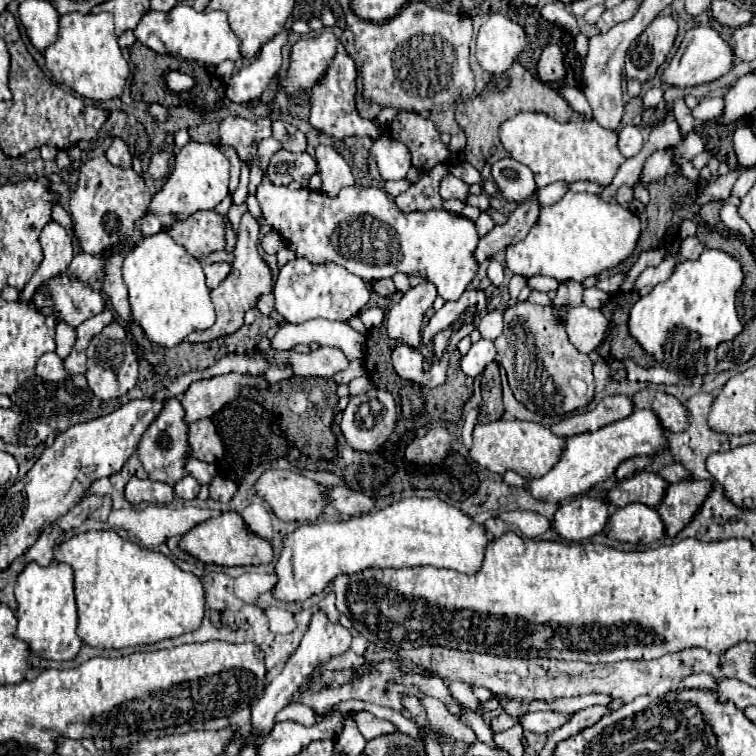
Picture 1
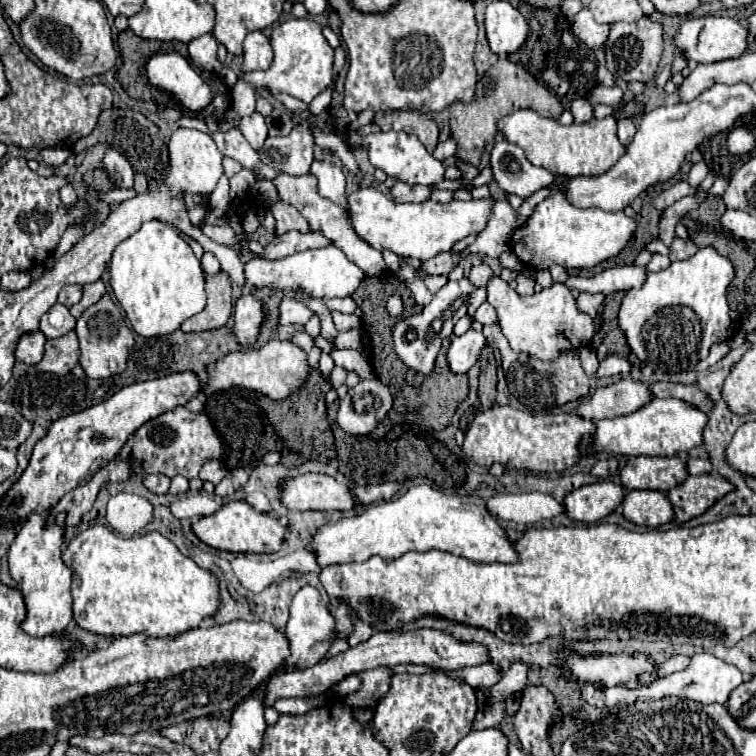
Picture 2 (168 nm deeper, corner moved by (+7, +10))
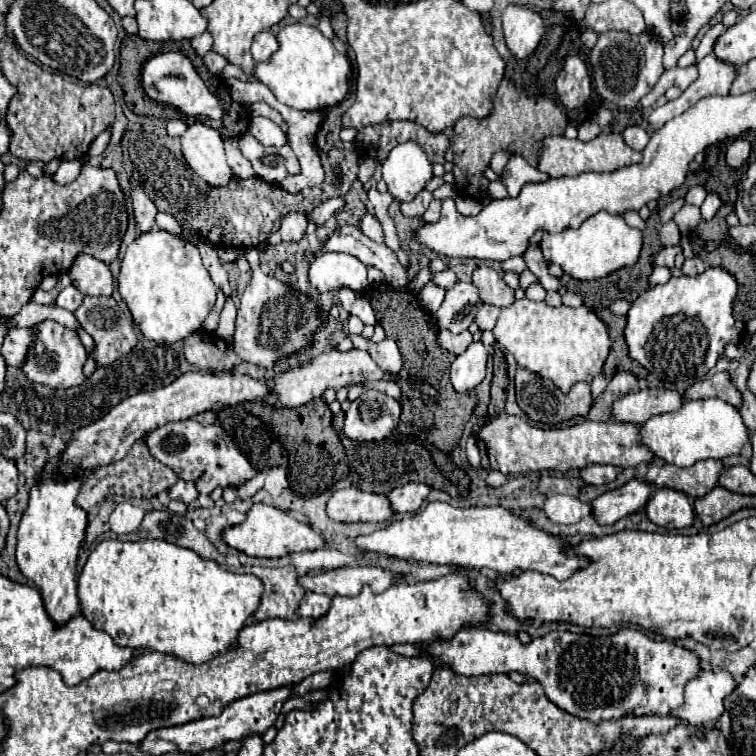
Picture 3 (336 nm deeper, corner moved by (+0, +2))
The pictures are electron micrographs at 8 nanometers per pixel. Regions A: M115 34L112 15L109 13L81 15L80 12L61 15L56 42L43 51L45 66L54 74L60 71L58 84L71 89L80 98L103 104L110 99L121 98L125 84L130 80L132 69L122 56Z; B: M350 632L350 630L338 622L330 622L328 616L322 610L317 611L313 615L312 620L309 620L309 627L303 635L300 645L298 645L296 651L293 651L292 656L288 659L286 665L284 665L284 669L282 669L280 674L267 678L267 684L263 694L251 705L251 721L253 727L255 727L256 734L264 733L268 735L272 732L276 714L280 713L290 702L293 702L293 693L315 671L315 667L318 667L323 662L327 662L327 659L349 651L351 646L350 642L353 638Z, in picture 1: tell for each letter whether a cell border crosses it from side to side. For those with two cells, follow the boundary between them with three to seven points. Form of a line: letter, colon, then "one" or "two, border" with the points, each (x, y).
A: one
B: one

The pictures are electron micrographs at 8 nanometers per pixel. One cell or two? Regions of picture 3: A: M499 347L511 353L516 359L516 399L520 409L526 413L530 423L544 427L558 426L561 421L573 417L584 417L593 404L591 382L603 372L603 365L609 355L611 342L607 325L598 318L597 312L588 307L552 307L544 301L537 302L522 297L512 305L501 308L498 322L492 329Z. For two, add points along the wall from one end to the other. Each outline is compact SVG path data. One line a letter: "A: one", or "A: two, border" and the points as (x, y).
A: two, border (518, 366), (521, 365), (551, 380), (564, 392), (579, 381), (585, 381), (590, 384)

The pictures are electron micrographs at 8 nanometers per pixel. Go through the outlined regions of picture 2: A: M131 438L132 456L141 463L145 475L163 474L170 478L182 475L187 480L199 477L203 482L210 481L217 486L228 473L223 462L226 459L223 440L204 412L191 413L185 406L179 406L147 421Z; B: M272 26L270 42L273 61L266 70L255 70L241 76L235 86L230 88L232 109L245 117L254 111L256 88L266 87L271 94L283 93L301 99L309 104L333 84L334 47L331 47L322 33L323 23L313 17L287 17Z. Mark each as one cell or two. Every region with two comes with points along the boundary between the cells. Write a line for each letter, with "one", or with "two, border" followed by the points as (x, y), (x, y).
A: two, border (222, 461), (220, 459), (208, 460), (200, 468), (198, 476)
B: one

